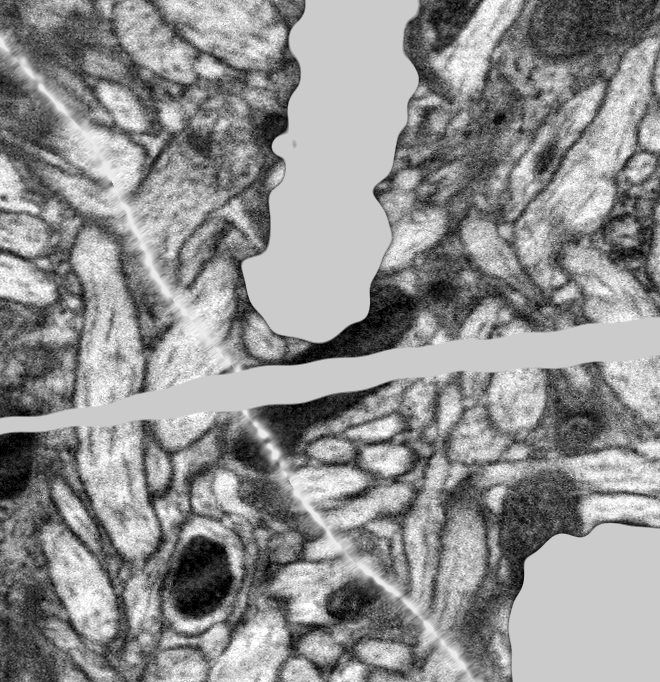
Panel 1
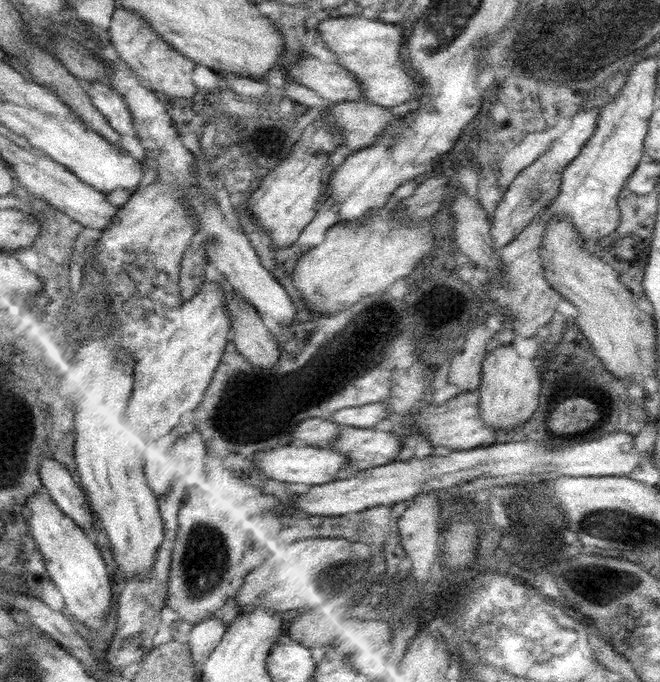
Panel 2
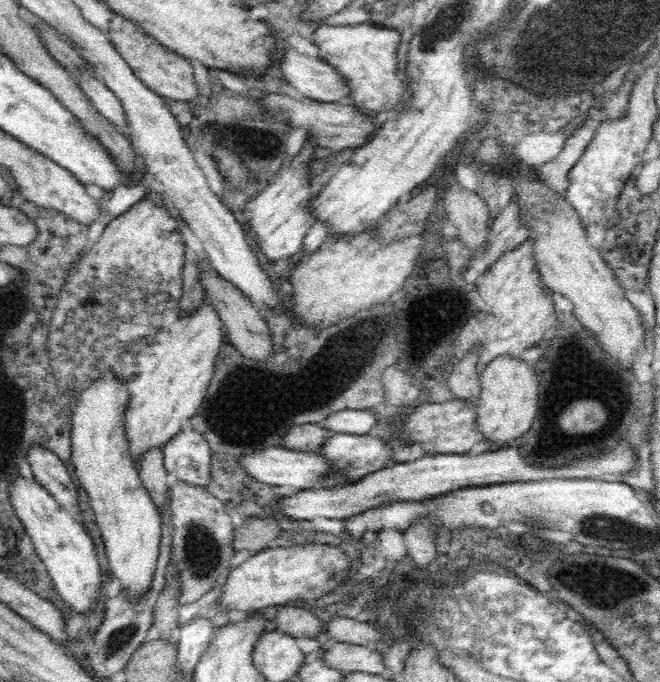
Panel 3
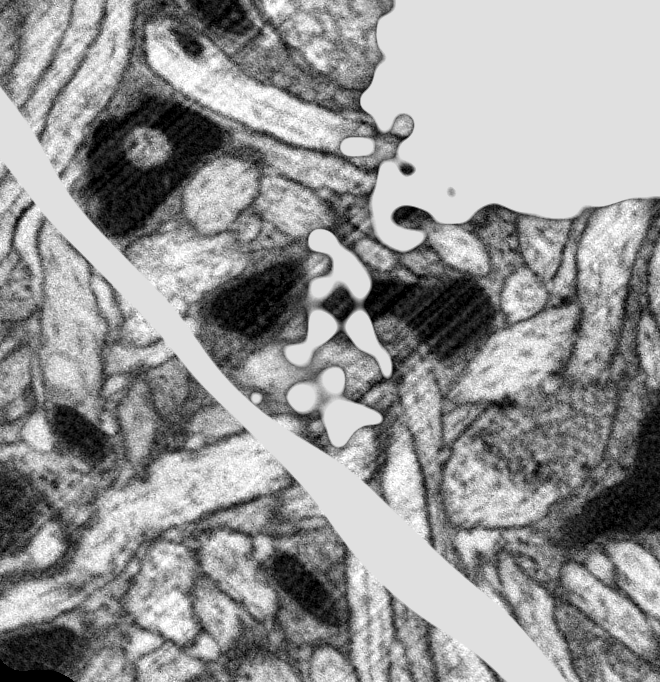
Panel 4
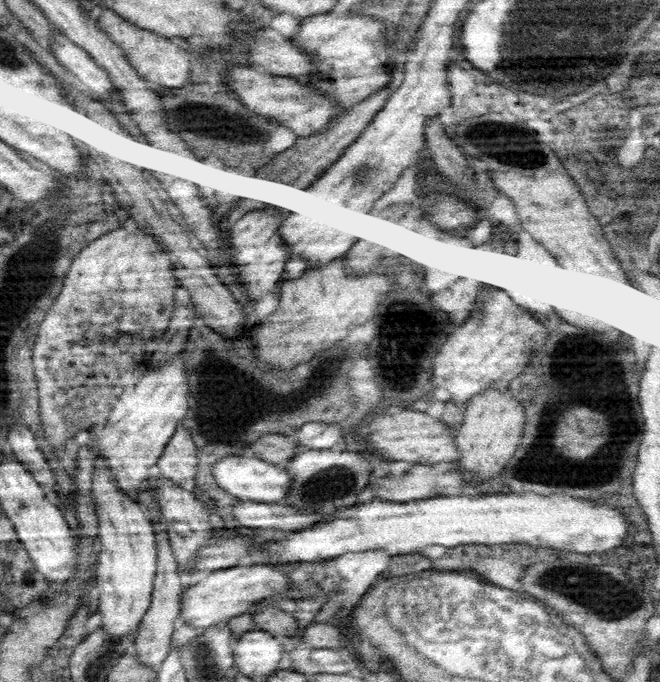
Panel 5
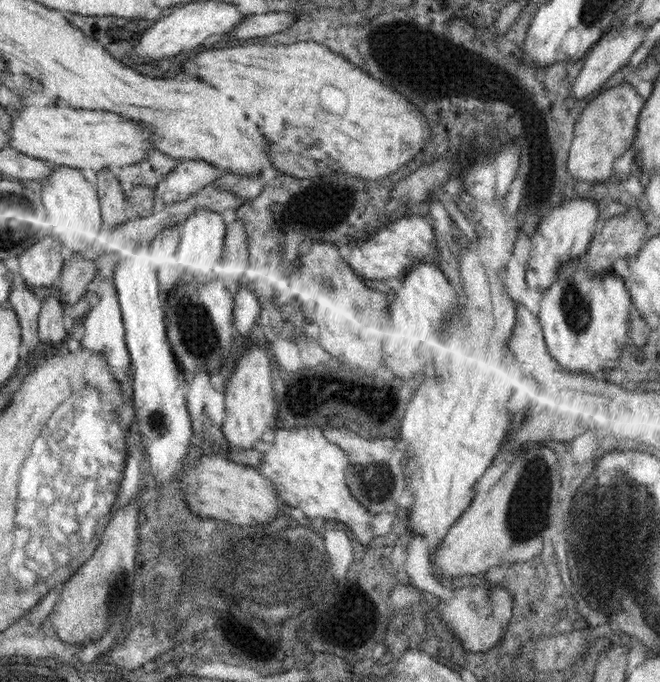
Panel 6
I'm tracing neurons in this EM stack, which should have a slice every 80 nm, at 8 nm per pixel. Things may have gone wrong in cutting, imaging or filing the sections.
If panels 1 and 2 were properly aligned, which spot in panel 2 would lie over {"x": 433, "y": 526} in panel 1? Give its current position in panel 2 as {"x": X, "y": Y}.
{"x": 431, "y": 512}

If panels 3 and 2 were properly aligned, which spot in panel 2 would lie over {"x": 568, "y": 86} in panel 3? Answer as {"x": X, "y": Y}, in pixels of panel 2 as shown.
{"x": 564, "y": 82}

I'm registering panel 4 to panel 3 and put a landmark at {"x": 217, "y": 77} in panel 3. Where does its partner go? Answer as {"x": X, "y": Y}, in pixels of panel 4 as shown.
{"x": 288, "y": 648}

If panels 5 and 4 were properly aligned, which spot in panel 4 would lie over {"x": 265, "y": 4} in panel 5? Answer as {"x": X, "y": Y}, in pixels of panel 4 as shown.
{"x": 222, "y": 681}

